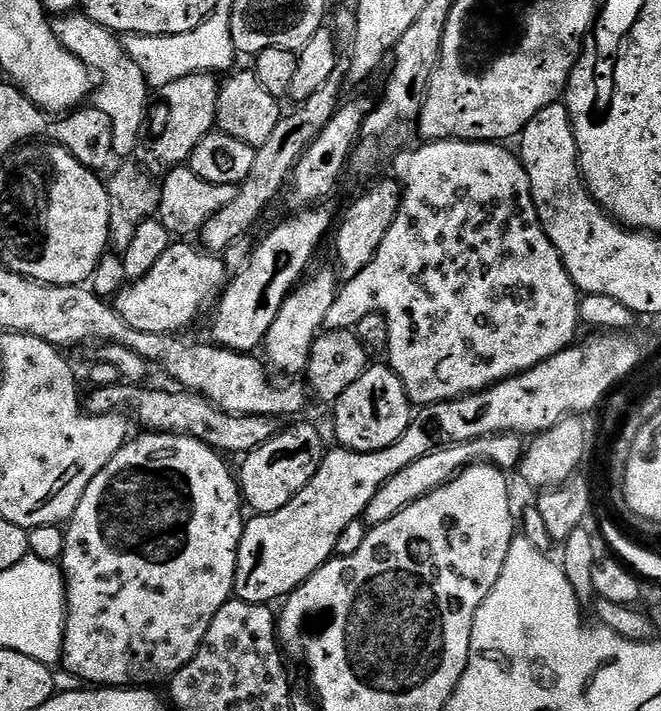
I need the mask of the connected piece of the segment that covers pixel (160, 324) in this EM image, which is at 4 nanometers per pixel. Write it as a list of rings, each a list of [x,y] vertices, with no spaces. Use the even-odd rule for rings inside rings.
[[[176,242],[158,258],[146,278],[131,281],[117,296],[114,307],[119,316],[134,330],[154,334],[180,334],[200,316],[207,300],[215,301],[226,284],[226,264],[213,254],[192,242]]]

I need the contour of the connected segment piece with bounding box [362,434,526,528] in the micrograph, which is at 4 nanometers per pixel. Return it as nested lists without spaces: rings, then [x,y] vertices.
[[[516,434],[483,436],[481,440],[471,440],[465,444],[440,448],[436,452],[426,454],[426,458],[418,458],[418,462],[410,462],[410,466],[398,470],[398,474],[394,474],[394,478],[385,482],[374,494],[374,498],[370,498],[370,506],[366,506],[362,519],[369,528],[376,528],[382,522],[390,522],[390,518],[394,518],[394,514],[402,514],[402,510],[406,510],[406,506],[418,502],[423,496],[438,490],[444,484],[449,484],[468,465],[479,462],[493,464],[501,470],[515,469],[525,451],[525,441]]]

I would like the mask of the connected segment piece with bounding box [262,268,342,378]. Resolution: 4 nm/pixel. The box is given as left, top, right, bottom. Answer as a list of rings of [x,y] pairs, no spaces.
[[[324,268],[317,276],[309,275],[303,283],[293,288],[282,302],[282,310],[278,310],[278,318],[274,318],[274,326],[270,326],[266,334],[262,345],[263,355],[273,369],[276,367],[278,371],[288,375],[285,377],[296,378],[299,377],[296,376],[299,372],[301,375],[308,371],[308,357],[311,354],[312,343],[321,334],[326,322],[326,314],[330,314],[330,306],[334,306],[336,294],[342,287],[337,273],[333,269],[332,272]]]

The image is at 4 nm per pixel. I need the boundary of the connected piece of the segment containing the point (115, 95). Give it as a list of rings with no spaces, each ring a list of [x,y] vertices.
[[[81,12],[55,17],[52,20],[52,32],[62,46],[70,50],[93,73],[102,76],[103,81],[101,84],[99,81],[94,92],[94,106],[105,112],[112,121],[114,130],[113,155],[118,158],[131,157],[128,155],[133,152],[138,142],[146,116],[148,95],[150,95],[150,89],[142,70],[126,54],[121,39],[115,33],[100,26]]]

